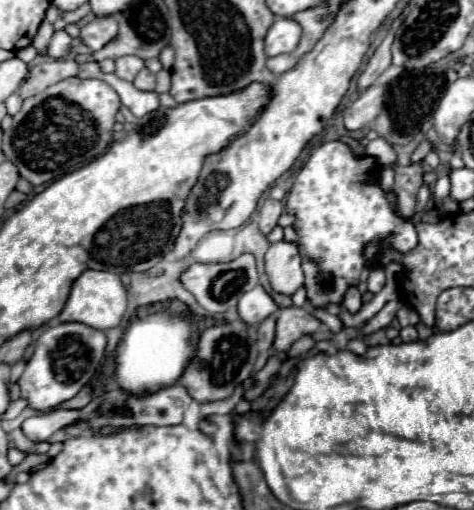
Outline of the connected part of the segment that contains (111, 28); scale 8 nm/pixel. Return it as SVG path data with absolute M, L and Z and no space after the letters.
M108 16L104 20L92 20L90 24L86 24L84 28L80 28L80 36L84 40L84 44L92 50L100 50L104 48L112 38L118 36L118 22Z

